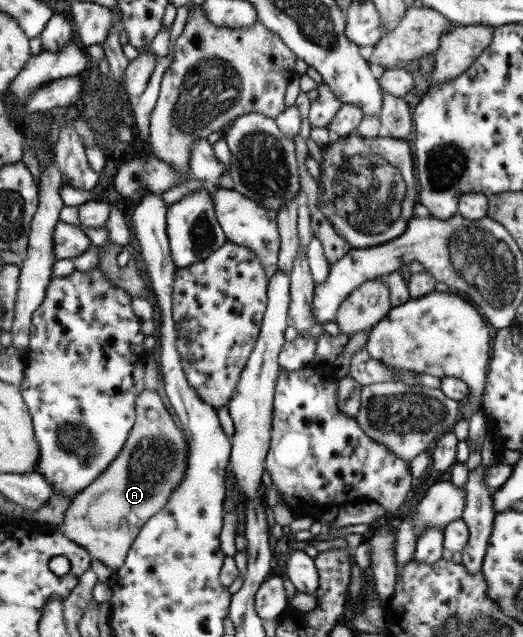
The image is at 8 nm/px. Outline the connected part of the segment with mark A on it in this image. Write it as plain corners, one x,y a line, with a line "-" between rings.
145,390
136,400
136,422
123,452
96,481
78,493
61,523
64,536
86,548
113,572
127,560
128,553
143,526
166,508
172,493
185,477
189,444
174,416
168,412
162,396

